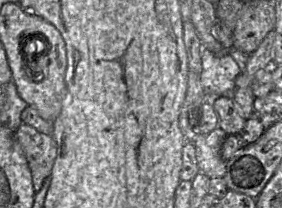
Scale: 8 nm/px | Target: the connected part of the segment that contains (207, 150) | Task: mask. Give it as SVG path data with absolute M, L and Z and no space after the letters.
M219 126L208 134L196 135L194 142L199 173L210 179L224 177L226 161L221 156L221 149L227 134Z

